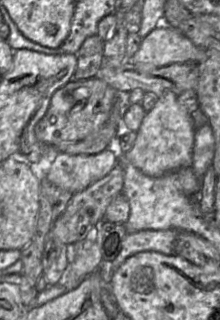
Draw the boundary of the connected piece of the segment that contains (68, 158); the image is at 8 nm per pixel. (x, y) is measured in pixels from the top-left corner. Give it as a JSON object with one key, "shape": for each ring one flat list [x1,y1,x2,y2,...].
{"shape":[[109,148,91,155,59,152,46,177,53,185,75,194,107,175,117,162]]}

